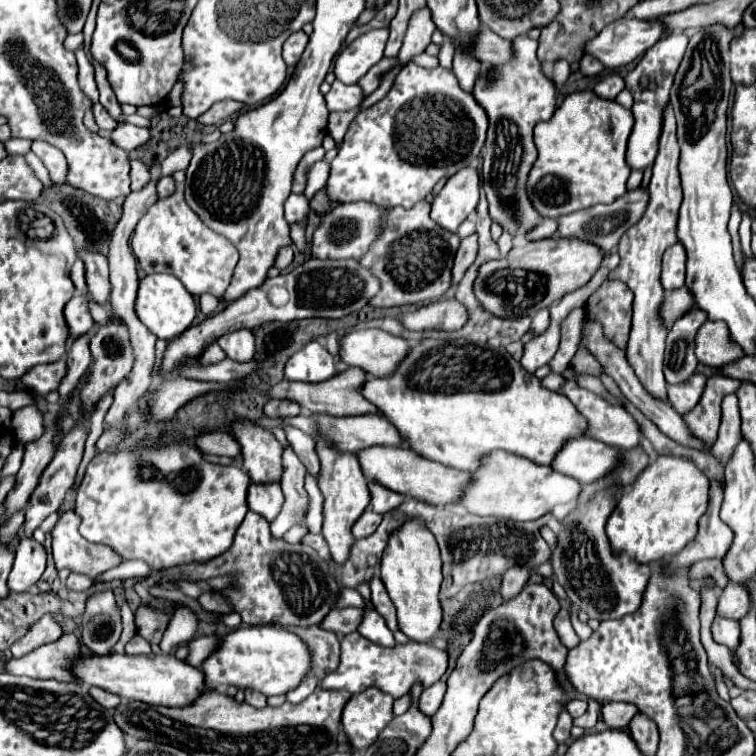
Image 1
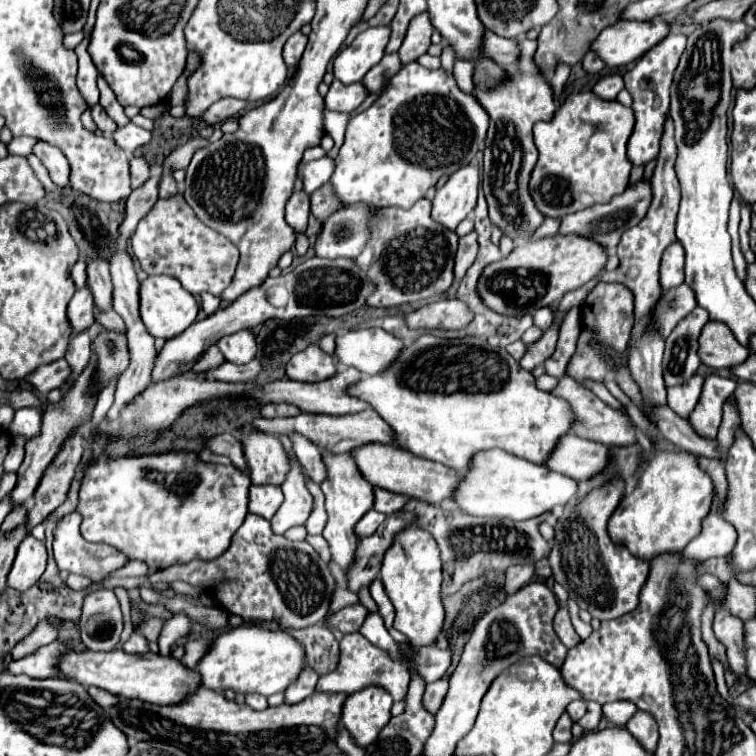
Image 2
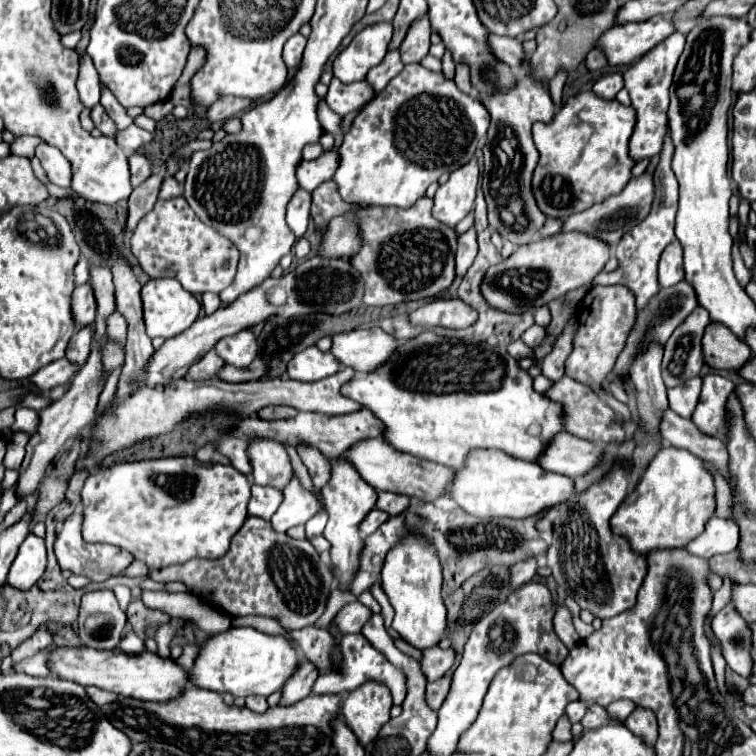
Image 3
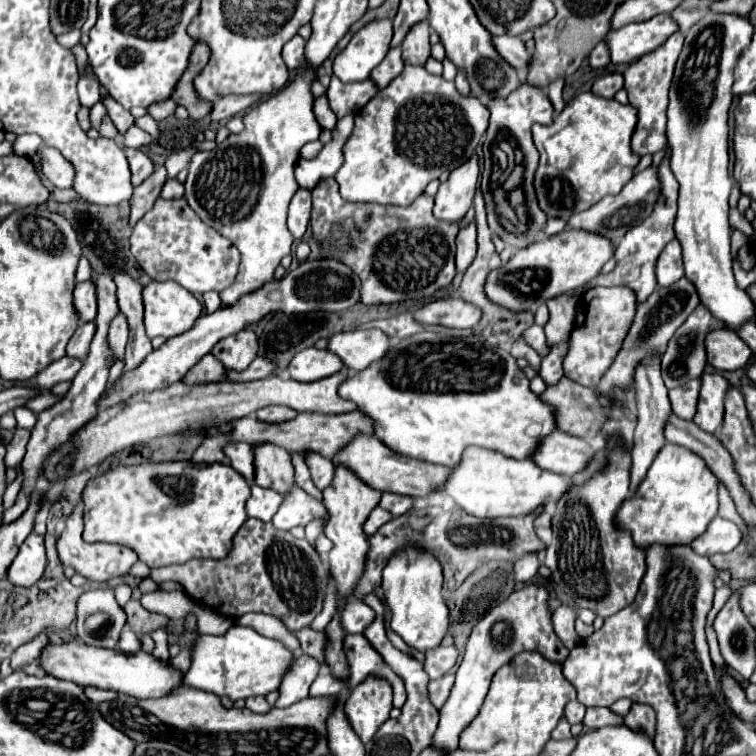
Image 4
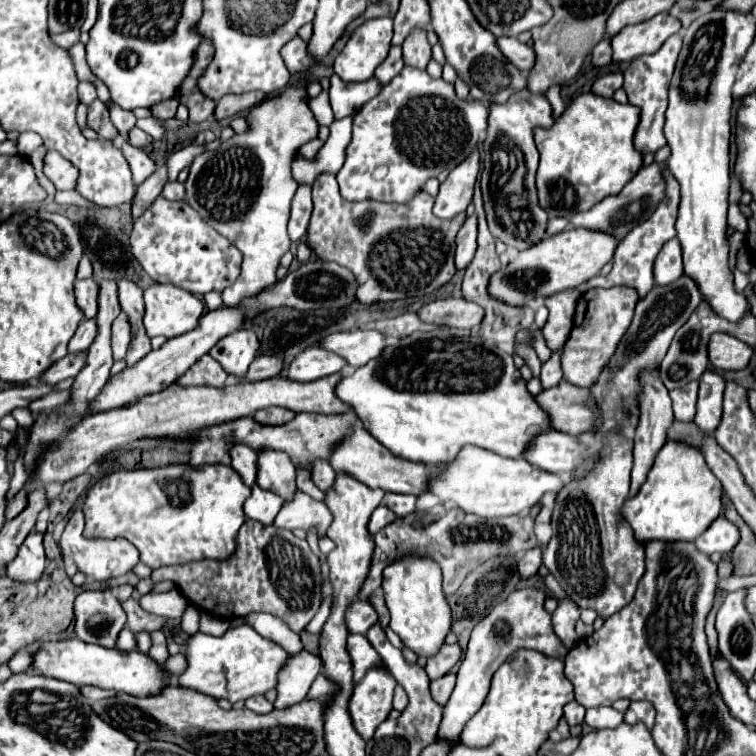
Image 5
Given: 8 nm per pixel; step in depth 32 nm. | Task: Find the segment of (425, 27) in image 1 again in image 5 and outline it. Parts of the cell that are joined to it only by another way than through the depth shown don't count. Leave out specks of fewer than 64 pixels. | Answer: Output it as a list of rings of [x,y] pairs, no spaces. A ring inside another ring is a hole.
[[[426,30],[412,32],[412,36],[408,36],[408,40],[404,40],[404,44],[402,44],[402,54],[404,54],[404,62],[408,66],[426,70],[428,62],[432,60],[430,44],[426,40]]]

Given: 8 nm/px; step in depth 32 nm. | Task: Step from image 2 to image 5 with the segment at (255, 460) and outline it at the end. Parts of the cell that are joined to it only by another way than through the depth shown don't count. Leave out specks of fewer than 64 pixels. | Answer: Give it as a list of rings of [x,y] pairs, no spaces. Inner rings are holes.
[[[258,452],[258,480],[264,490],[278,494],[284,502],[290,502],[296,494],[296,470],[282,452]]]

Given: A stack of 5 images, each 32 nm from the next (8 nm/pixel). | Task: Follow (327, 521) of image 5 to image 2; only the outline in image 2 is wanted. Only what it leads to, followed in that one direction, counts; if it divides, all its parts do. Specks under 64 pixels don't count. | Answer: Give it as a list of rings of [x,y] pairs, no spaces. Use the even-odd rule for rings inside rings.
[[[290,456],[290,468],[292,472],[288,474],[288,480],[282,484],[284,502],[272,518],[272,530],[276,534],[284,534],[288,528],[296,524],[304,524],[314,510],[314,498],[306,490],[304,478],[300,472],[302,466],[292,456]]]

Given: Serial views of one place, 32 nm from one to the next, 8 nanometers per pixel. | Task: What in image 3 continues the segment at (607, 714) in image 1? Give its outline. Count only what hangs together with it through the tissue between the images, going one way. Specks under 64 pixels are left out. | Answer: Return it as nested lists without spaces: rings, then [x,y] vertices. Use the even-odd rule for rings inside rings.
[[[617,700],[612,702],[606,710],[618,720],[618,722],[622,722],[622,720],[626,720],[626,716],[634,710],[636,705],[630,700]]]

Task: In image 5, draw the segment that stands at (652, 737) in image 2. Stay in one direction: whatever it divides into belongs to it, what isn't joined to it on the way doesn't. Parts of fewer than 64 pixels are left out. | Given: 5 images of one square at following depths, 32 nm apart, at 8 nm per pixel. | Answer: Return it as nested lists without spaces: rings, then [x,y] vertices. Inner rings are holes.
[[[636,700],[636,702],[630,702],[630,706],[624,714],[624,722],[628,722],[628,724],[644,722],[648,728],[652,728],[654,716],[656,716],[656,710],[648,700]]]

